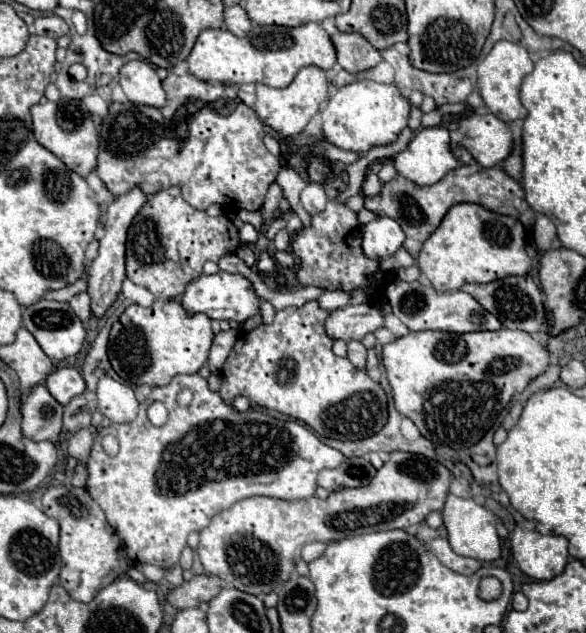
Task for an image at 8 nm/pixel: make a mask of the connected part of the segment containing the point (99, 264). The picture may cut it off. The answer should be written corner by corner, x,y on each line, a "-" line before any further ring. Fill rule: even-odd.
134,186
134,190
114,198
114,202
108,206
108,212
106,212
106,224
104,224
104,238
100,240
100,250
98,250
98,256
96,260
90,264
90,270
88,270
88,294
92,298
92,312
94,316
102,316
110,304
114,302
114,298
120,294
120,286
122,286
122,280
126,278
126,270
124,270
124,254
126,254
126,232
128,232
128,226
132,224
132,218
138,214
138,210
146,204
148,200
148,194
144,194
138,186

